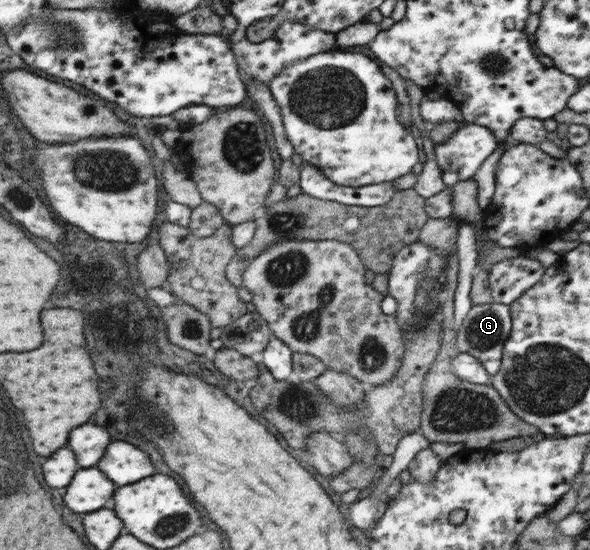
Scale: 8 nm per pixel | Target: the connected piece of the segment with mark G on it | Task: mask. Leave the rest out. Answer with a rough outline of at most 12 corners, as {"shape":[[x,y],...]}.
{"shape":[[474,305],[456,335],[460,353],[491,375],[511,333],[509,306]]}

